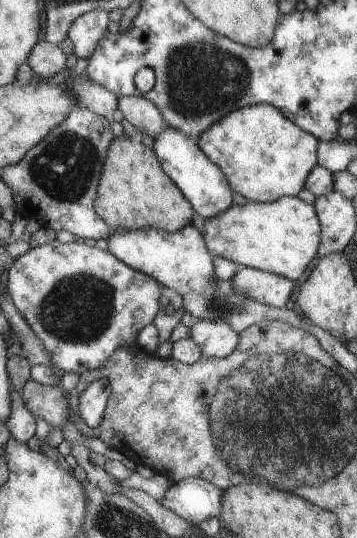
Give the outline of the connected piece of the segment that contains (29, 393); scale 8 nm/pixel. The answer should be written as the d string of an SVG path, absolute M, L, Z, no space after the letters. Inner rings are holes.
M32 377L25 383L22 390L22 396L26 406L37 417L45 420L52 426L64 427L64 423L70 419L69 415L69 395L59 386L46 386L41 382L35 381Z

